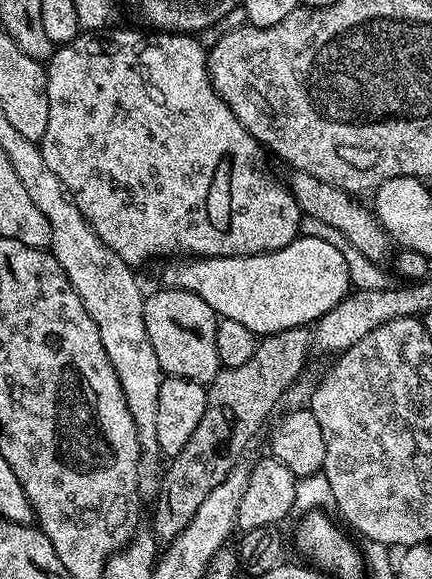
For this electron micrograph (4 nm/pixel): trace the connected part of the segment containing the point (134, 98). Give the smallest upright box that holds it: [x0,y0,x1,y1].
[39,28,302,266]

